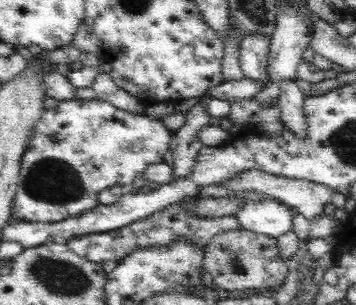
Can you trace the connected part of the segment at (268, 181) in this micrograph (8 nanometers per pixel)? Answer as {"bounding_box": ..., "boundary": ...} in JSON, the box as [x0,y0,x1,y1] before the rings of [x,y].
{"bounding_box":[228,171,335,224],"boundary":[[[257,171],[243,173],[228,184],[231,190],[263,192],[268,198],[282,201],[299,211],[311,224],[331,204],[335,191],[323,184],[304,180],[289,180]]]}

